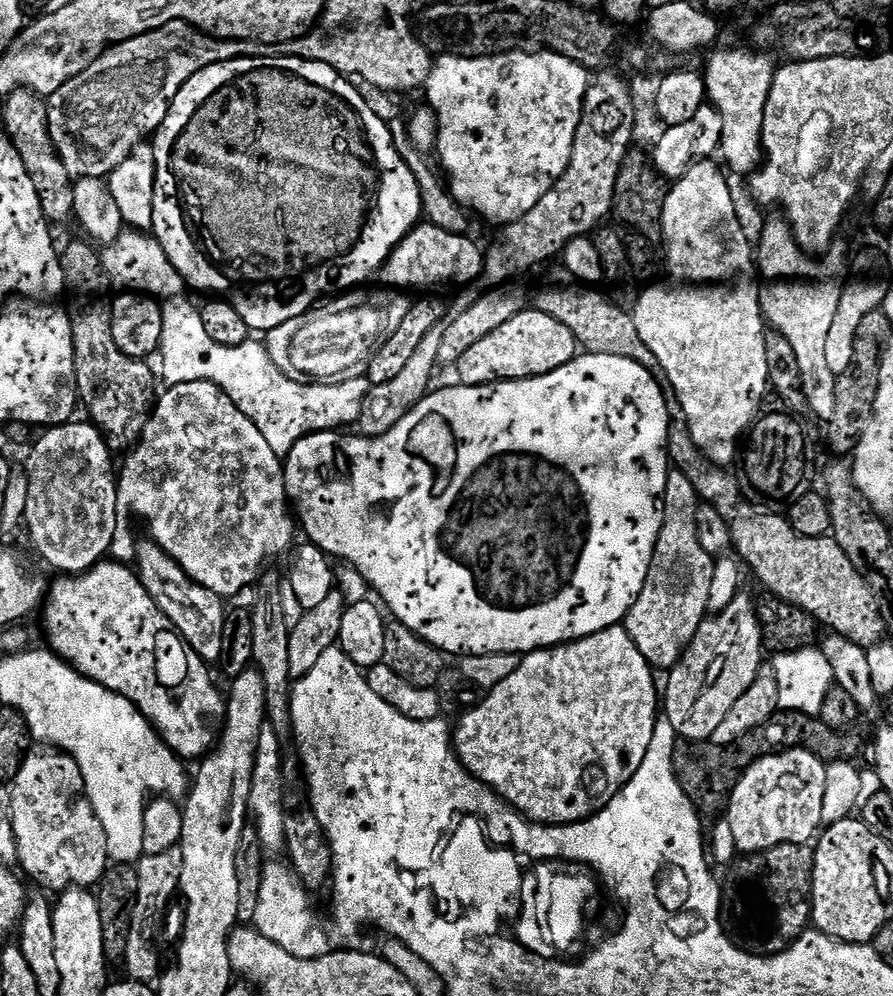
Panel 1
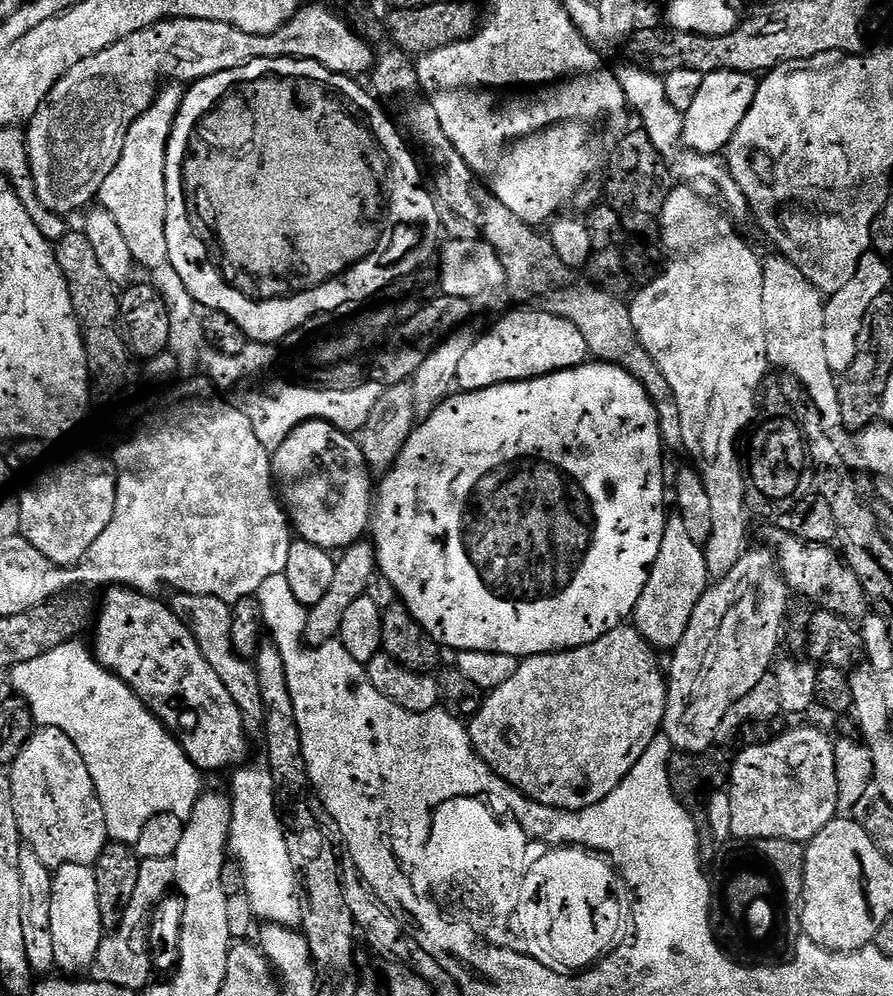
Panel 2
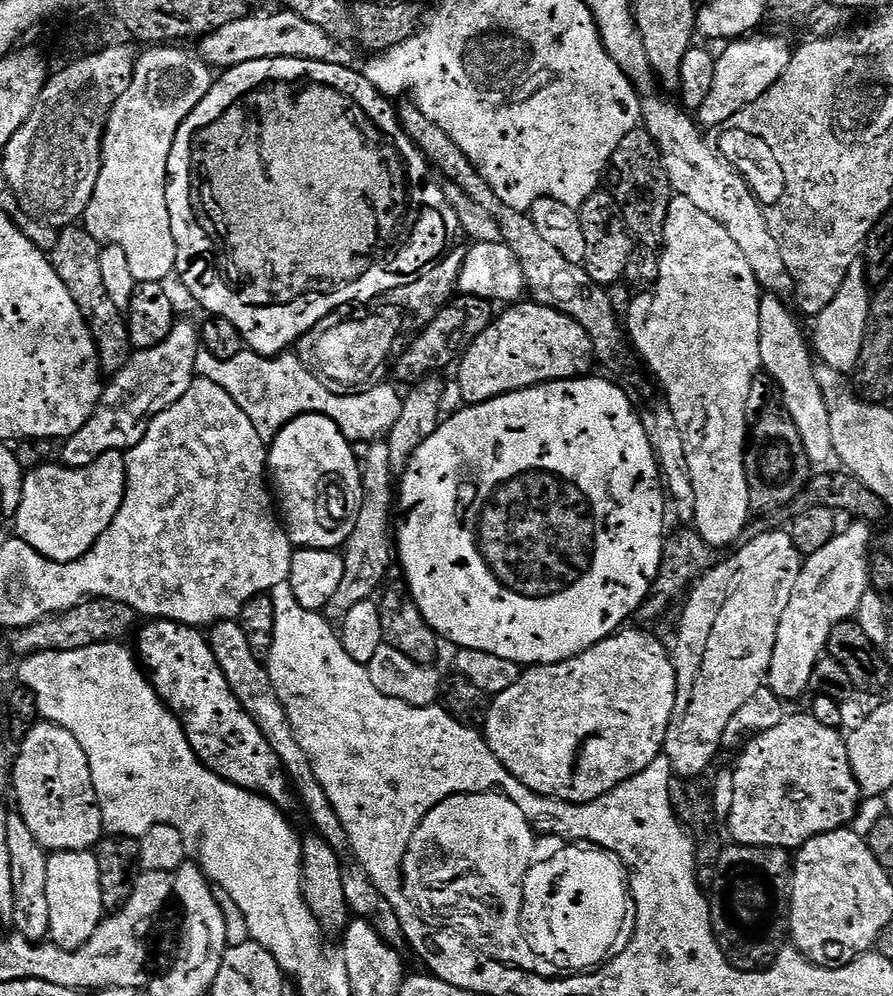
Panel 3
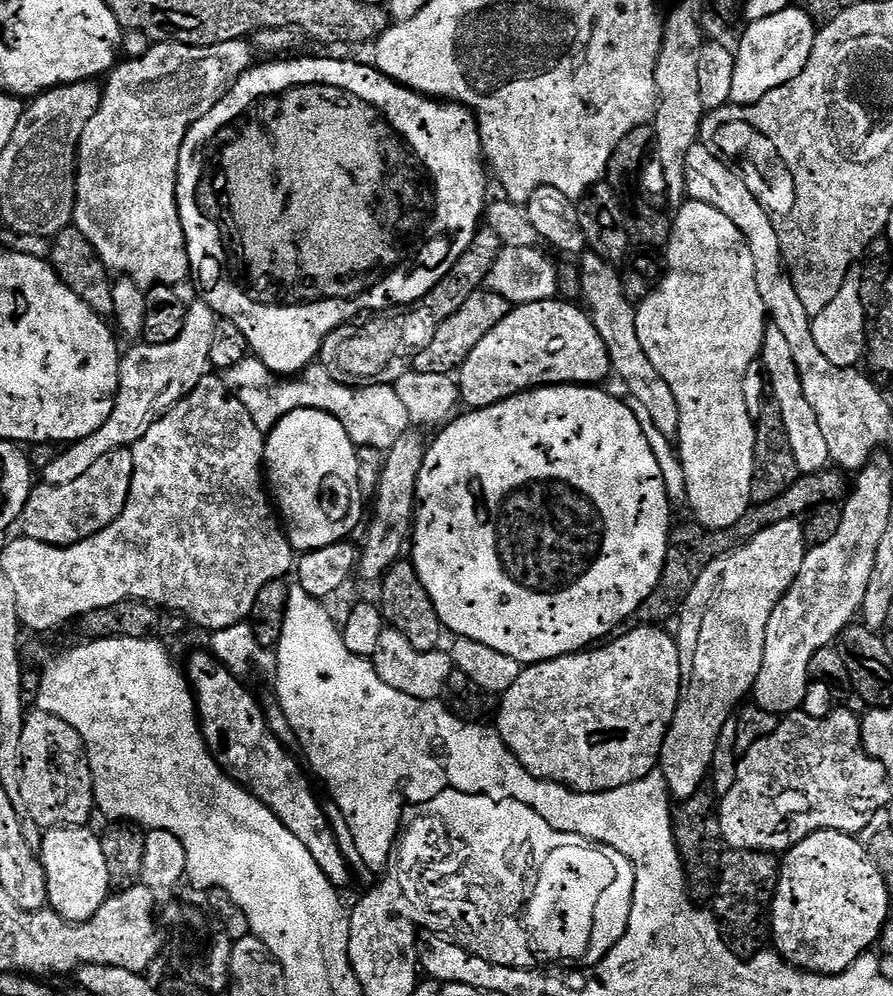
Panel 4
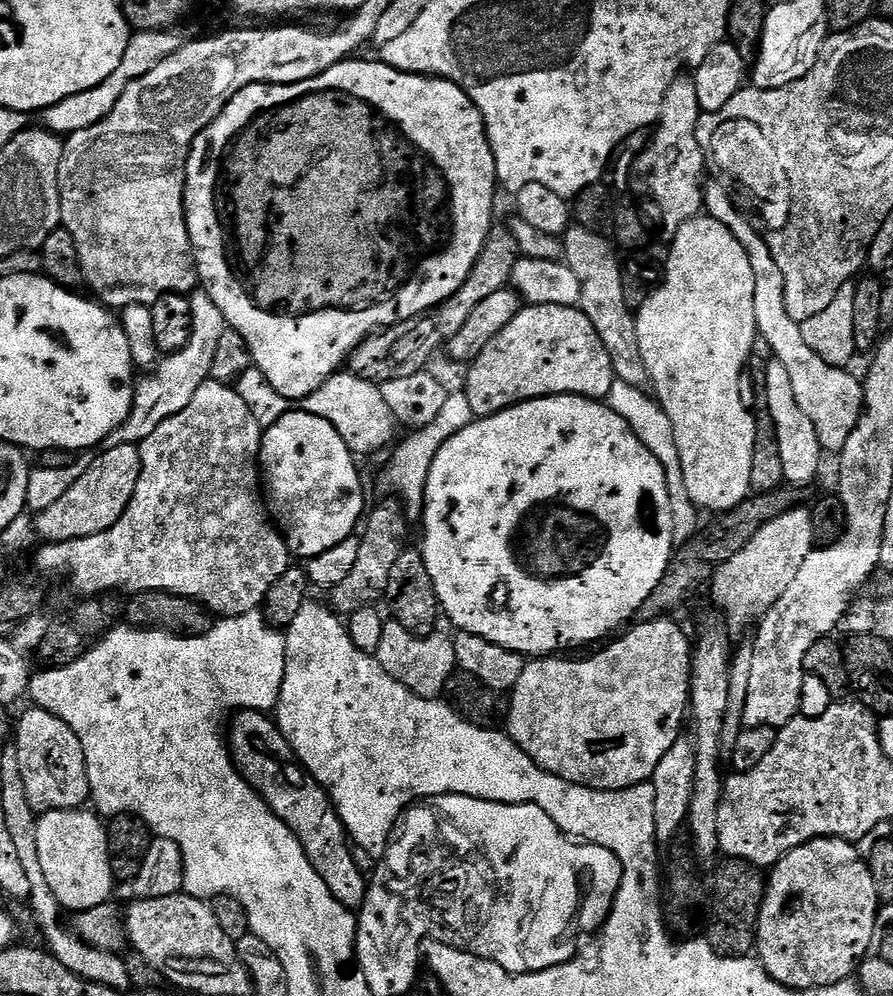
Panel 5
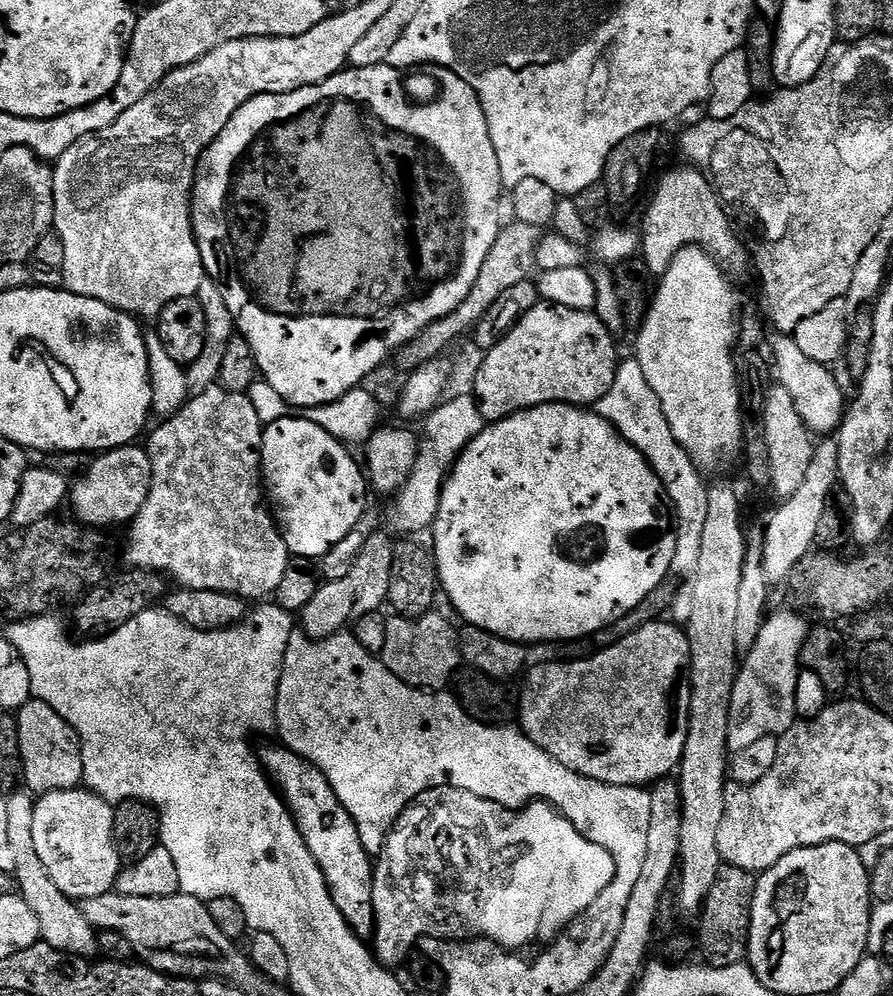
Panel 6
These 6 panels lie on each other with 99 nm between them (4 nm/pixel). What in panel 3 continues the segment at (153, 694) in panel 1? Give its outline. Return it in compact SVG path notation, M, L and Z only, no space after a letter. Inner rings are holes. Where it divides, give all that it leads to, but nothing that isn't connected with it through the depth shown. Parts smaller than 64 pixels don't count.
M152 618L145 624L148 625L144 629L142 629L143 627L139 629L140 637L137 638L136 644L134 643L139 663L161 700L180 719L180 724L184 728L186 738L196 757L223 780L229 780L230 783L237 784L247 792L254 792L266 797L281 810L297 807L298 797L278 754L274 754L274 746L270 746L270 742L266 742L266 738L262 738L262 730L258 730L254 718L250 718L250 714L246 714L246 710L242 710L238 698L234 698L234 694L228 688L226 674L222 674L222 670L214 658L214 650L208 644L207 635L199 627L179 624L173 620Z

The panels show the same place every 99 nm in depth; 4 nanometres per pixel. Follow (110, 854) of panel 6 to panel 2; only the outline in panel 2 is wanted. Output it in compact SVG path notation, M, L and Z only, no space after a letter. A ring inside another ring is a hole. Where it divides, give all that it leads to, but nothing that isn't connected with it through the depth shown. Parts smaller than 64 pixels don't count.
M67 864L55 869L50 902L50 934L54 938L56 968L64 974L84 974L96 960L98 946L106 935L98 914L96 873L89 866Z

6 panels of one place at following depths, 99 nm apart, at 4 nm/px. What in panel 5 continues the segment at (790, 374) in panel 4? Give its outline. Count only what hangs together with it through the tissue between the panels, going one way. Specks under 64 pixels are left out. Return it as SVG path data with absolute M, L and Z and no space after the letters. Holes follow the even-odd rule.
M775 359L769 364L768 373L764 376L764 400L768 403L768 416L776 427L774 435L778 442L778 454L782 454L782 474L789 485L808 484L820 472L822 449L818 442L818 430L814 430L814 422L802 414L802 406L798 406L798 398L794 398L794 385L790 382L786 366Z

